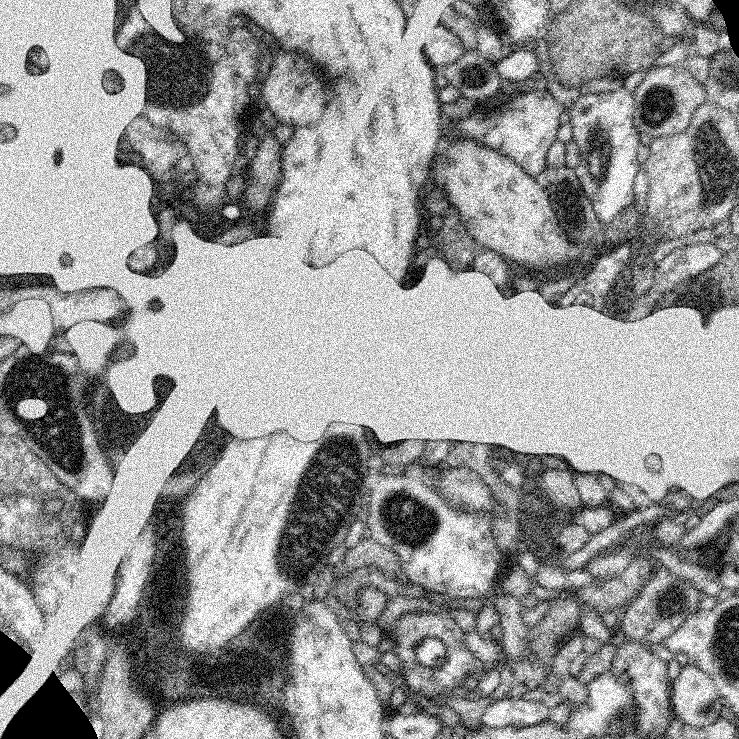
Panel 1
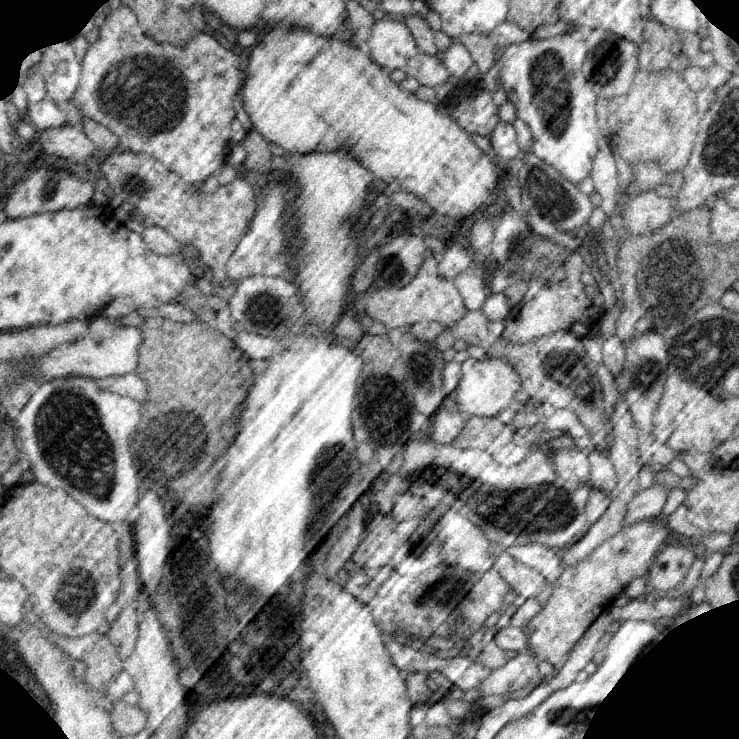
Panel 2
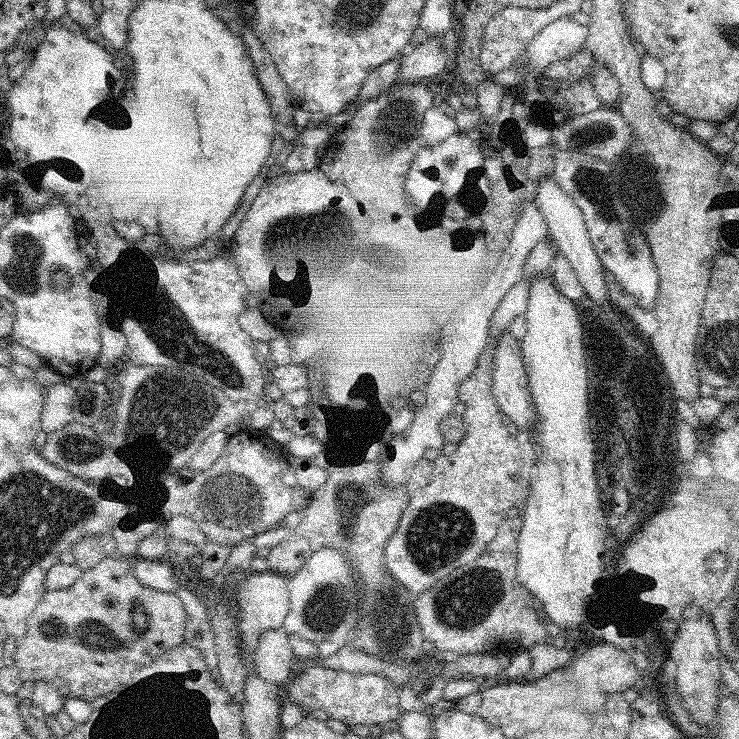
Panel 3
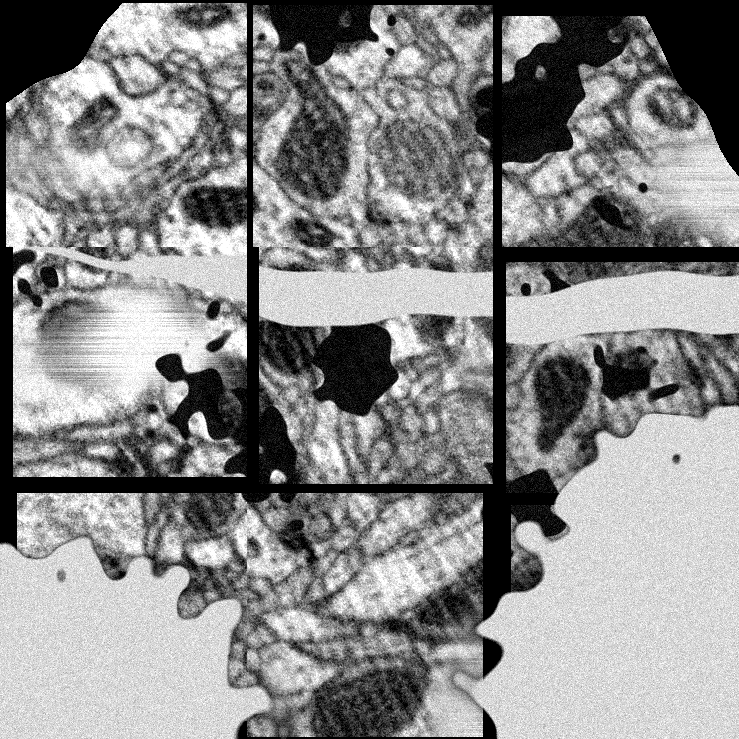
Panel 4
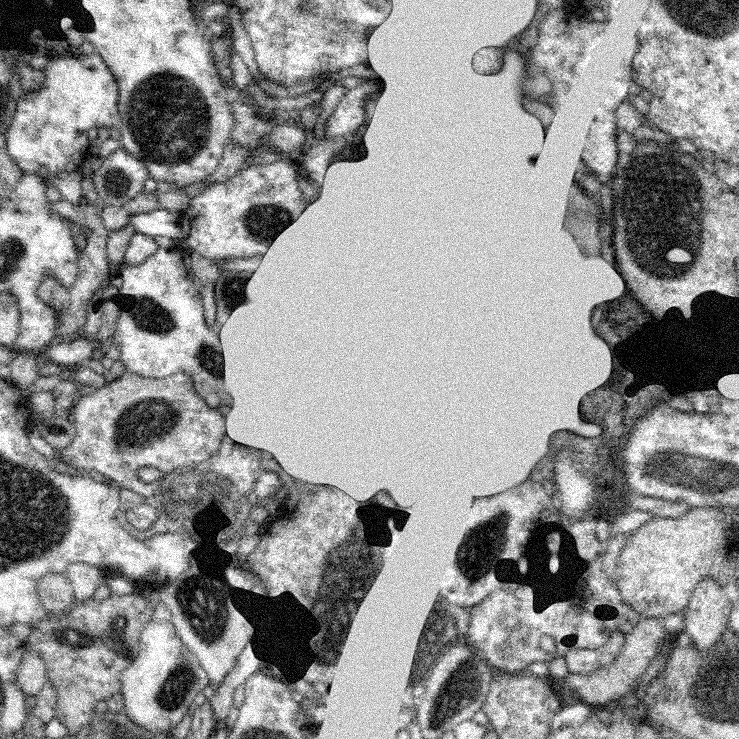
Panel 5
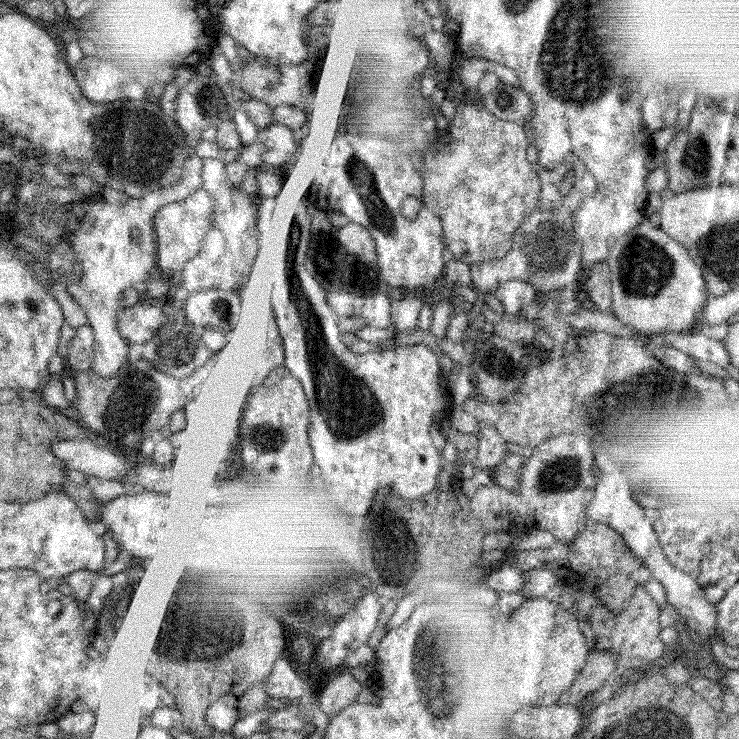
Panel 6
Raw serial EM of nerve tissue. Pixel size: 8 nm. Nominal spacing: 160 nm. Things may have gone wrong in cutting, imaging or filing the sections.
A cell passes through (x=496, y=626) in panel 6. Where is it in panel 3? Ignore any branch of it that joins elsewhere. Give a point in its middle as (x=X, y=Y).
(x=662, y=568)

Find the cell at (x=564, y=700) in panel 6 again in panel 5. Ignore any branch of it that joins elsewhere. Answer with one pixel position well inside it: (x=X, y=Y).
(x=603, y=687)

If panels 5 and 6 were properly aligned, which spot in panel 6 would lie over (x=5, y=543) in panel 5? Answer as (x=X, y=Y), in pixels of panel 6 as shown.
(x=610, y=55)

